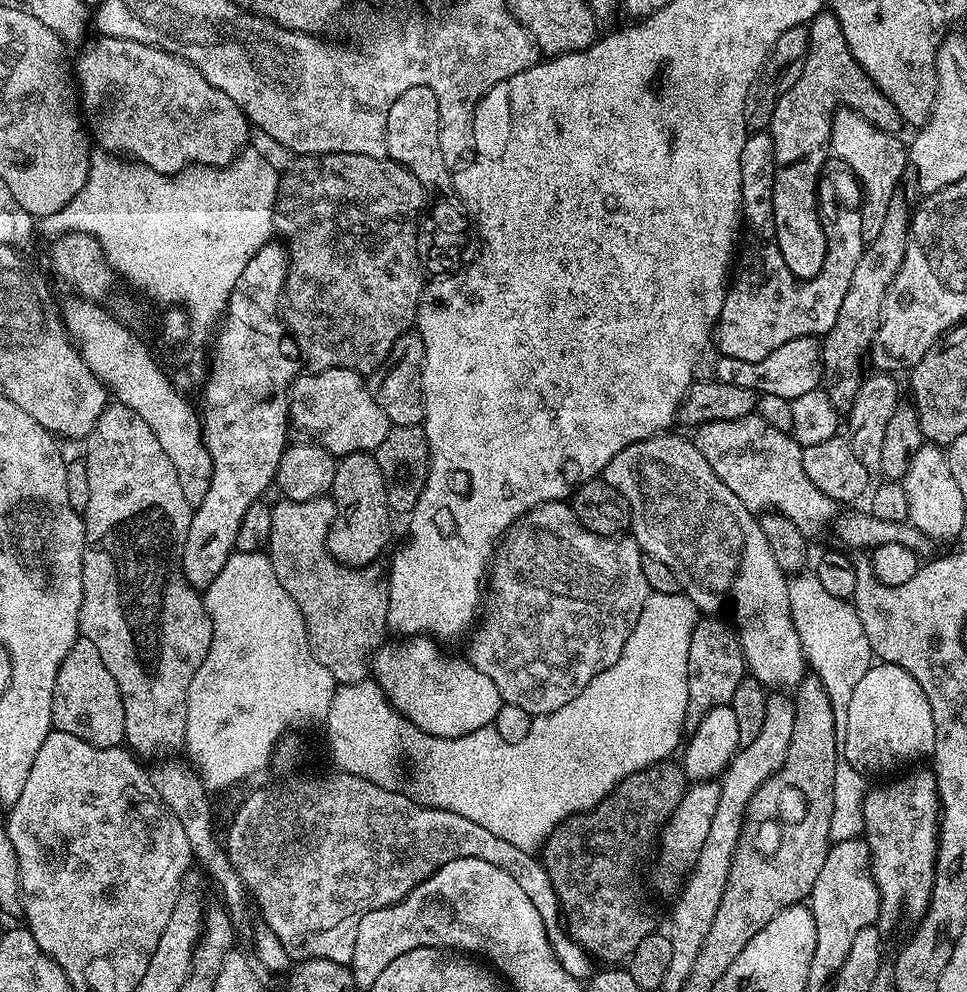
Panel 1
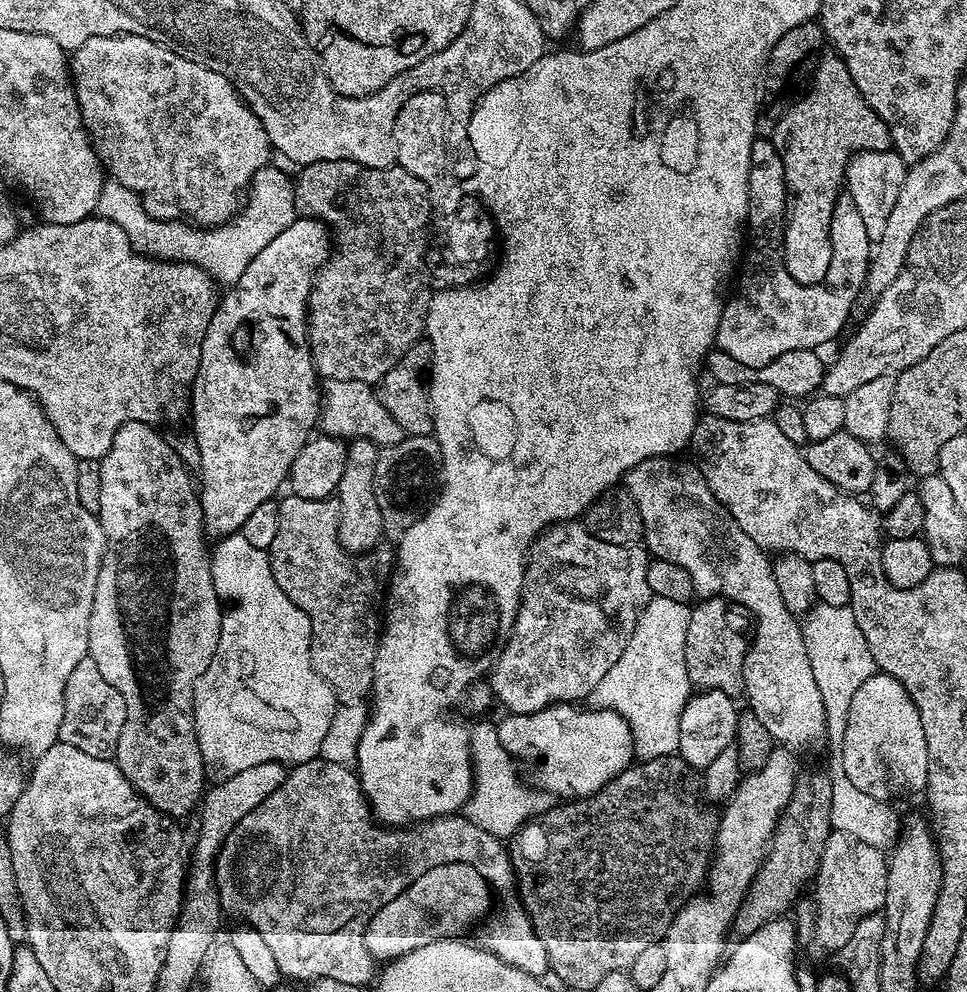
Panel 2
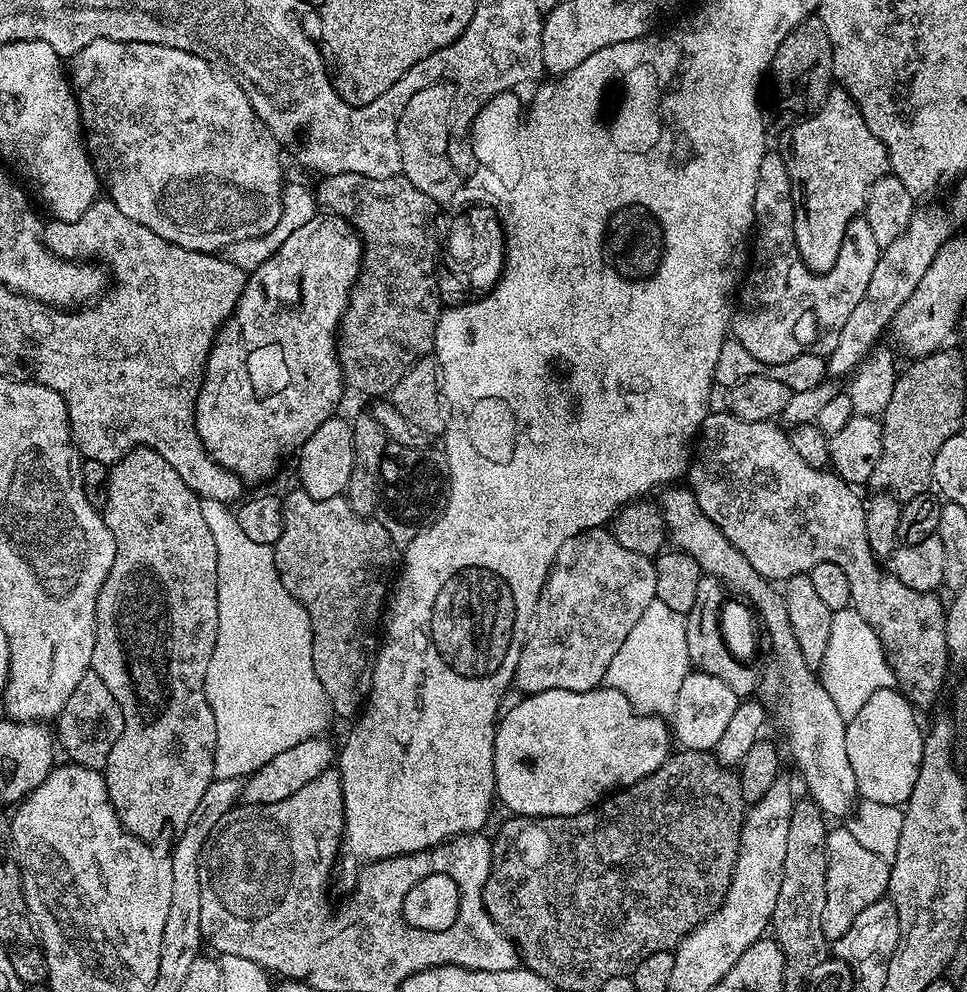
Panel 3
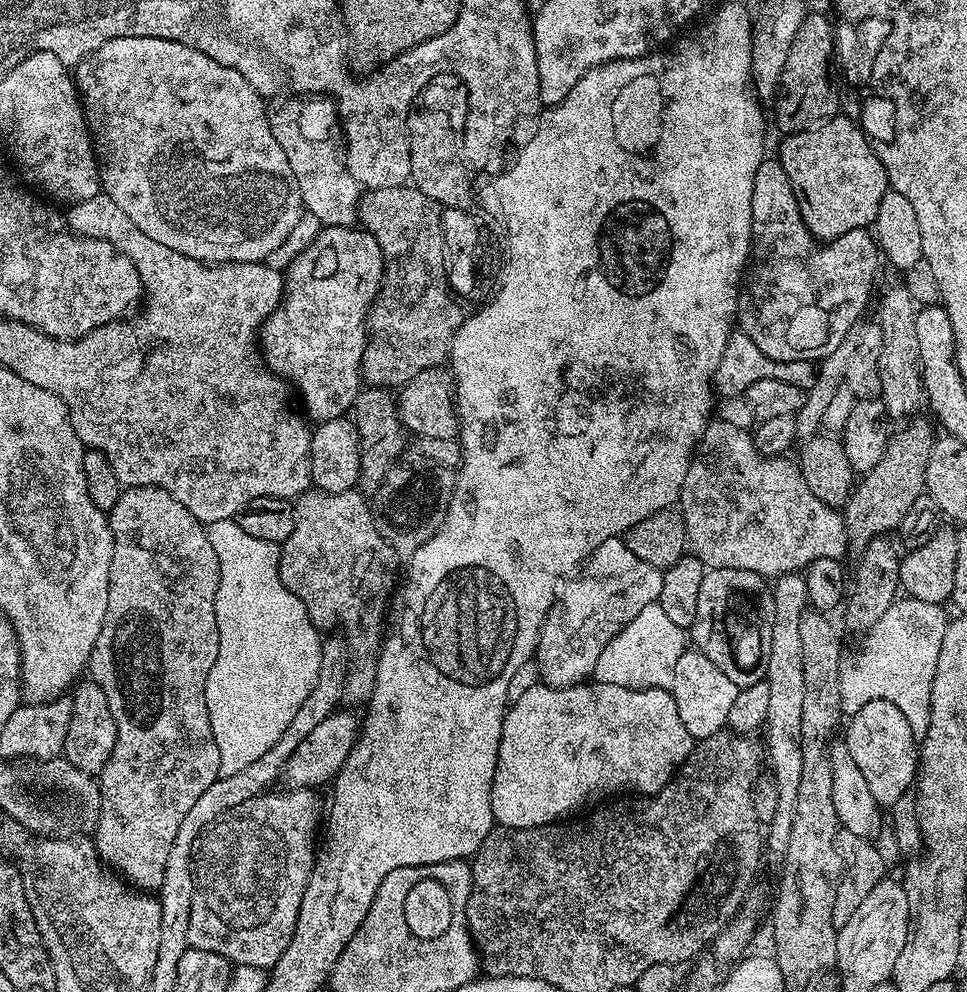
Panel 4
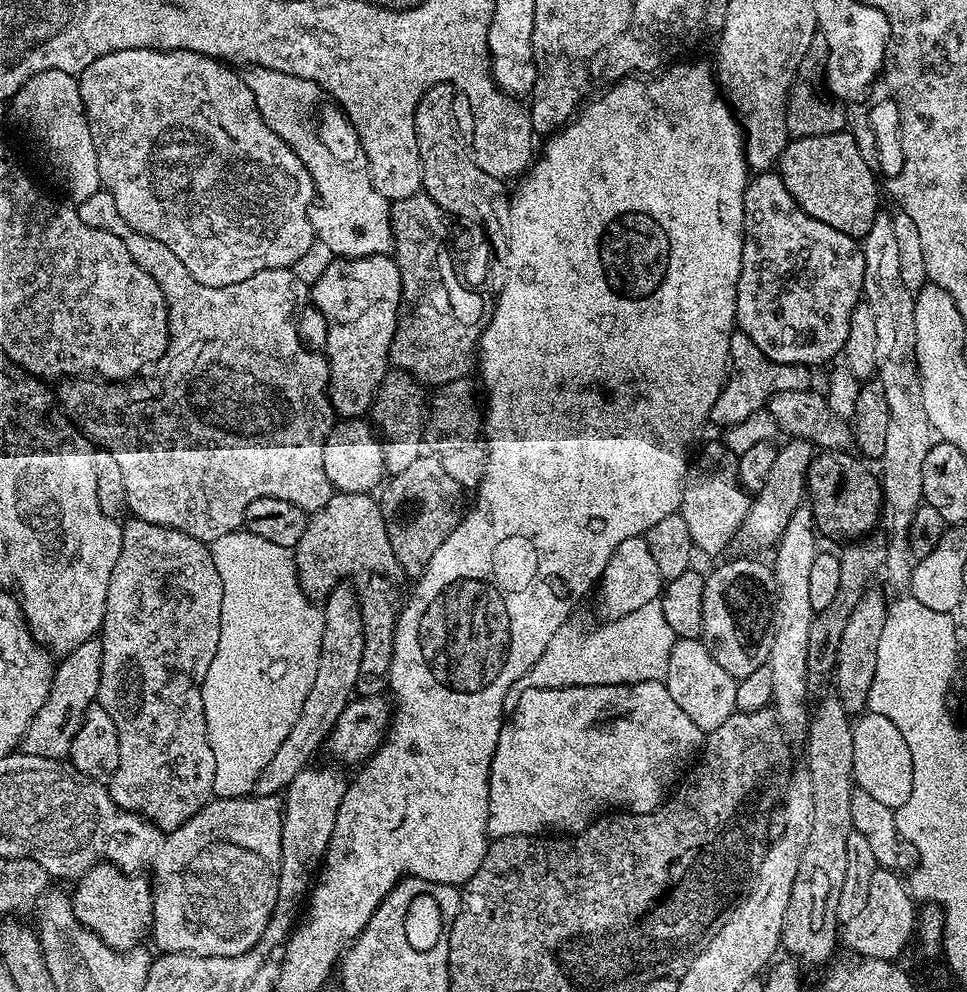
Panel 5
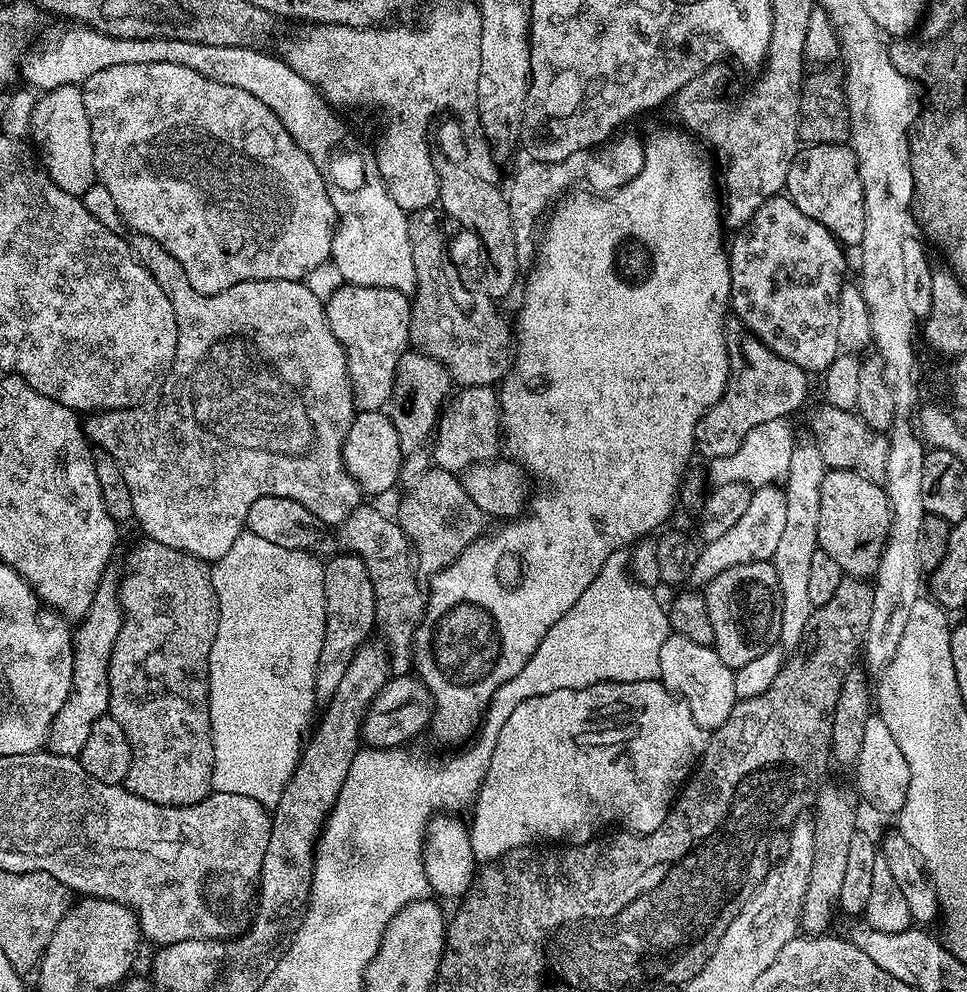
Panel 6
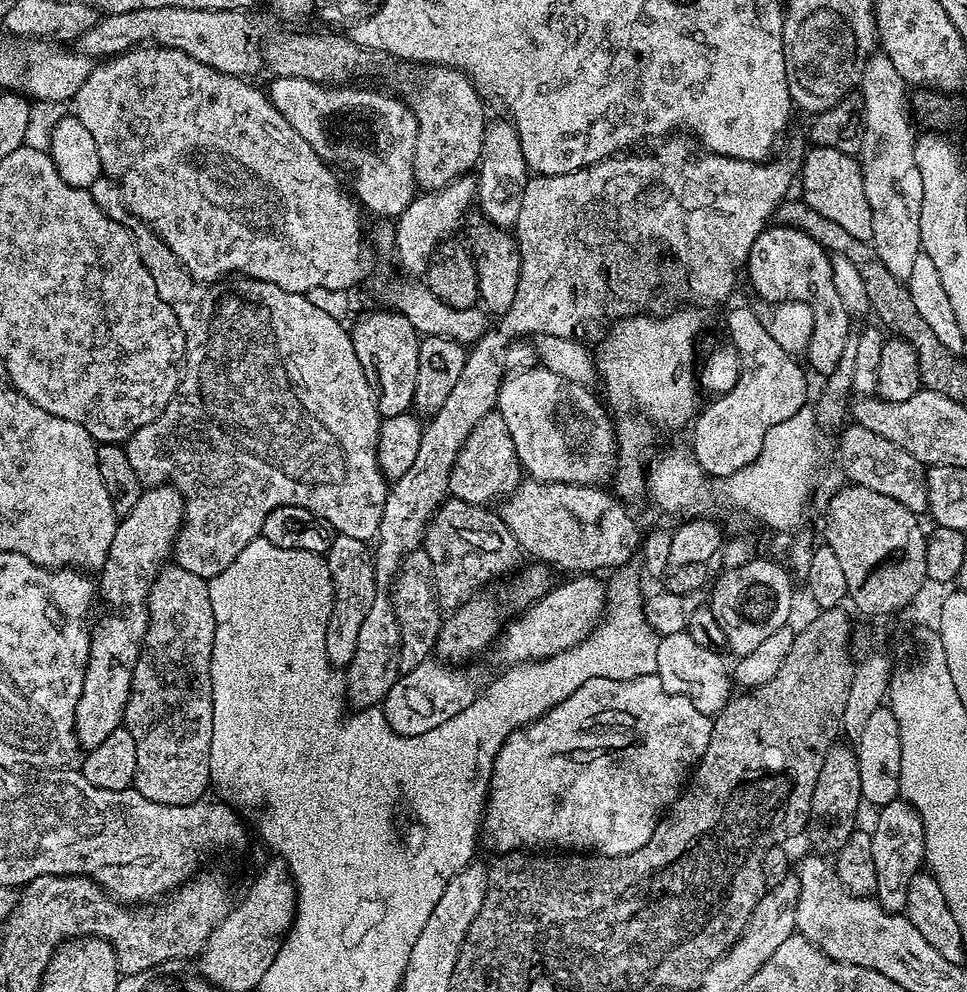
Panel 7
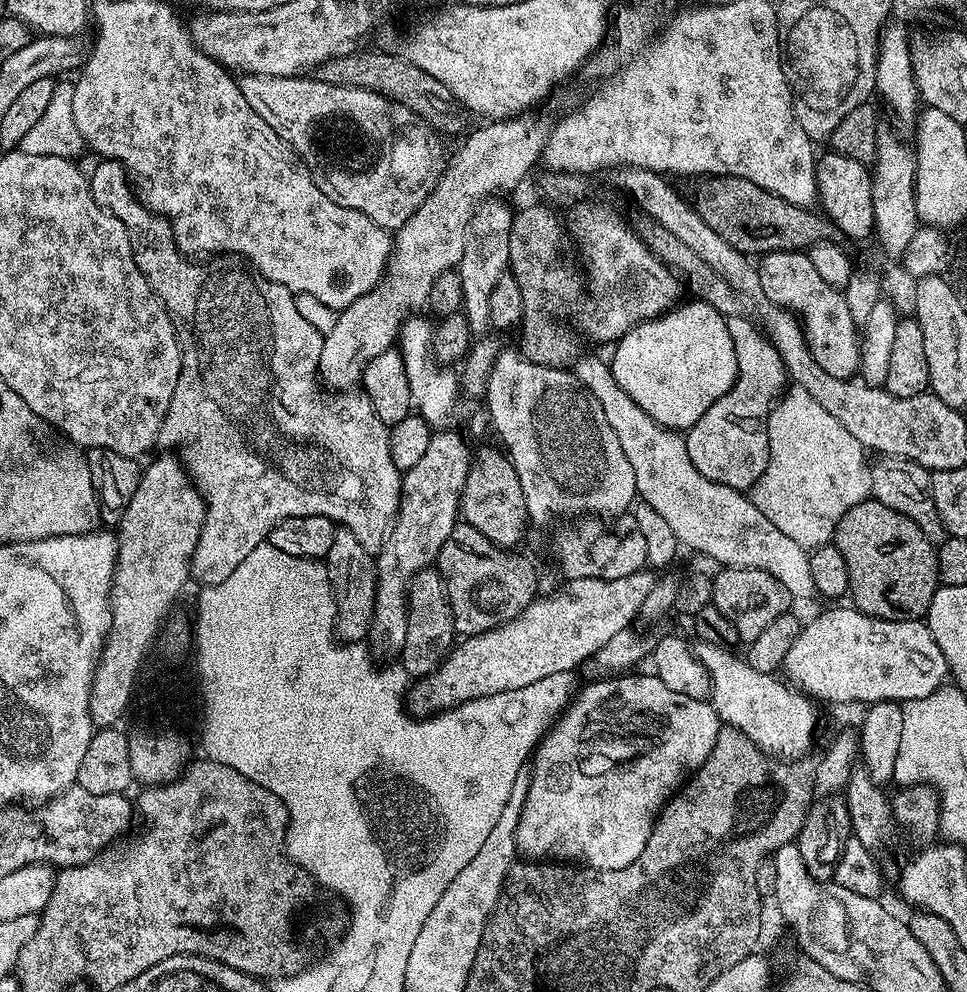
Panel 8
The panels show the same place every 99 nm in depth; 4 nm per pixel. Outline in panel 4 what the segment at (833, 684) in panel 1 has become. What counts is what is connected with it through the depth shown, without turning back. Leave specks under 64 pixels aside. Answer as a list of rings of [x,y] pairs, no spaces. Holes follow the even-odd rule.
[[[898,598],[890,606],[890,610],[886,610],[886,614],[883,618],[874,625],[873,628],[869,628],[864,640],[860,644],[860,649],[850,655],[843,661],[840,670],[840,686],[841,686],[841,710],[844,714],[851,714],[862,710],[862,706],[866,706],[870,702],[875,700],[885,700],[886,702],[894,702],[894,706],[898,706],[898,710],[902,710],[902,714],[906,714],[906,722],[910,722],[910,730],[918,738],[923,738],[928,730],[928,707],[930,706],[930,686],[934,686],[934,670],[938,666],[938,654],[942,650],[942,636],[946,634],[946,626],[948,625],[950,616],[949,613],[944,613],[945,609],[938,604],[927,604],[921,600],[914,600],[911,598]]]

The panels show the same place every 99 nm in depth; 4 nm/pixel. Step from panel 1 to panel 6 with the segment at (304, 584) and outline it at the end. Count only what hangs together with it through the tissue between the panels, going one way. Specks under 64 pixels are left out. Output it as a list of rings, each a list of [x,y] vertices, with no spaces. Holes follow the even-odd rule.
[[[361,506],[353,510],[339,525],[343,551],[366,562],[370,582],[376,595],[375,631],[384,641],[388,650],[388,666],[392,676],[407,676],[413,671],[412,639],[416,636],[416,627],[424,617],[426,603],[422,584],[416,581],[417,569],[414,567],[414,553],[408,536],[400,529],[399,523],[388,516],[383,516],[376,508]]]

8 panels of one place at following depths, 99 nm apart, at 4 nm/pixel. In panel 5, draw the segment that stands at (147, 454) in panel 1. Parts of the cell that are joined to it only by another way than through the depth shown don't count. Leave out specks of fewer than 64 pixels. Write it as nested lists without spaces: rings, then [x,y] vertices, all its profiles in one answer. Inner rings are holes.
[[[128,518],[122,524],[122,550],[118,550],[118,562],[114,562],[114,571],[110,573],[110,586],[106,590],[106,614],[100,627],[98,639],[102,642],[102,666],[100,667],[100,695],[98,702],[114,718],[118,726],[118,770],[107,781],[108,792],[119,808],[128,812],[137,812],[145,820],[157,824],[161,830],[171,830],[182,826],[199,808],[203,808],[214,793],[214,750],[210,750],[210,738],[206,730],[206,714],[202,706],[202,685],[210,662],[218,650],[218,634],[222,622],[222,578],[218,578],[218,566],[212,557],[212,549],[203,540],[190,538],[190,534],[179,532],[166,526],[147,524],[144,520]],[[97,862],[91,870],[75,881],[76,892],[71,895],[72,909],[81,922],[97,932],[111,948],[135,948],[143,936],[149,935],[154,910],[153,885],[144,874],[133,874],[117,868],[111,862]]]

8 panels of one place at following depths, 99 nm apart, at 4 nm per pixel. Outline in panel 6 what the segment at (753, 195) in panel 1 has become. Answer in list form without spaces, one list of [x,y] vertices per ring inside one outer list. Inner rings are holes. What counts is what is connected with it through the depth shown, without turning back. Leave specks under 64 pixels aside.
[[[781,194],[771,196],[765,204],[758,206],[758,210],[754,214],[754,218],[750,218],[750,222],[744,225],[735,233],[736,238],[731,239],[730,251],[728,253],[728,265],[730,266],[730,286],[732,287],[732,295],[730,297],[730,312],[733,317],[736,316],[741,325],[747,328],[753,336],[768,348],[774,350],[776,354],[782,358],[786,358],[790,362],[794,362],[803,368],[809,374],[822,374],[830,366],[830,362],[834,362],[834,358],[839,356],[842,349],[838,342],[838,300],[840,291],[846,282],[844,271],[850,268],[846,259],[845,249],[840,241],[836,240],[830,234],[830,230],[826,230],[826,226],[822,226],[822,222],[814,222],[814,218],[810,218],[807,214],[802,214],[802,210],[798,210],[798,206],[794,206],[794,202],[788,199],[787,195]]]

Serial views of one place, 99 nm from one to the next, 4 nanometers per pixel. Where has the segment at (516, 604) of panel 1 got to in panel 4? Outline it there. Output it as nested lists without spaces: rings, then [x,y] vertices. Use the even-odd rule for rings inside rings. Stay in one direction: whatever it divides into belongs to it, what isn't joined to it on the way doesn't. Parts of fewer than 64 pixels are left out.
[[[617,538],[602,542],[593,550],[590,557],[592,564],[592,576],[584,576],[569,592],[561,591],[558,603],[551,608],[540,628],[540,637],[536,643],[536,655],[534,665],[540,671],[539,679],[549,688],[574,688],[577,684],[583,684],[595,673],[598,666],[598,658],[602,658],[602,650],[612,643],[612,639],[620,634],[620,631],[638,614],[642,614],[645,606],[657,603],[662,594],[663,571],[650,562],[642,562],[634,553],[625,546],[623,539]]]

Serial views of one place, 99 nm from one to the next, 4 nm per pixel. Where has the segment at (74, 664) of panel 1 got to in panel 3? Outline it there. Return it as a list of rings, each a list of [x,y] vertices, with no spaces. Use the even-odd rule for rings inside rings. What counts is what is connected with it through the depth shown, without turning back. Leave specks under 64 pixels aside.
[[[91,670],[84,675],[82,682],[78,682],[78,686],[74,686],[70,699],[66,701],[66,706],[62,706],[54,721],[59,747],[61,744],[68,755],[65,757],[73,764],[97,770],[106,766],[106,758],[110,750],[114,750],[114,742],[118,742],[123,729],[122,710],[118,702],[114,702],[114,694],[110,694],[106,682],[102,682],[102,678],[98,678],[98,674]]]

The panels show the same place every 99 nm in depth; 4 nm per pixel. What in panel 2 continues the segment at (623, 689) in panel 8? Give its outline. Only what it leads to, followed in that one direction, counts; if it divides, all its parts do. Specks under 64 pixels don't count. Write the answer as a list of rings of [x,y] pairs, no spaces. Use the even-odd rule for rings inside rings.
[[[565,702],[551,704],[549,708],[530,714],[508,714],[505,717],[496,724],[502,746],[517,761],[536,760],[536,784],[553,797],[593,796],[633,763],[630,726],[609,708]]]

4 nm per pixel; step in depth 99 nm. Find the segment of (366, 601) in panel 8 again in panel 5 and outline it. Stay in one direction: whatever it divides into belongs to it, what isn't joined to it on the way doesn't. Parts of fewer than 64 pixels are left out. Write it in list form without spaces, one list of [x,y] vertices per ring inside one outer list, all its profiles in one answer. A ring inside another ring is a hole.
[[[342,583],[323,601],[324,629],[322,630],[322,650],[318,658],[318,670],[314,674],[314,686],[310,686],[310,694],[306,694],[306,702],[302,702],[302,714],[294,726],[290,726],[290,734],[286,734],[286,742],[278,746],[278,754],[270,758],[270,762],[262,770],[256,780],[255,795],[274,796],[283,793],[298,778],[303,768],[313,763],[312,755],[321,751],[332,728],[338,722],[342,710],[354,698],[358,674],[362,666],[362,646],[364,645],[364,623],[362,610],[356,592],[347,583]]]

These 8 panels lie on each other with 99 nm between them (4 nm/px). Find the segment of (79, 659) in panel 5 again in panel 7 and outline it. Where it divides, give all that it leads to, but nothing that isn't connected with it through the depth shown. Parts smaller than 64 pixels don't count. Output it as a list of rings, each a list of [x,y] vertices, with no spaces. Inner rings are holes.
[[[157,484],[143,489],[130,514],[119,517],[114,530],[114,542],[106,554],[106,562],[98,569],[98,596],[109,604],[108,616],[100,620],[100,625],[90,632],[90,650],[86,662],[86,674],[82,682],[82,698],[76,707],[76,742],[81,749],[98,746],[109,734],[124,723],[126,702],[132,689],[132,668],[140,657],[140,647],[144,644],[144,634],[148,629],[148,591],[161,568],[169,563],[174,552],[176,535],[184,524],[185,498],[170,484]]]

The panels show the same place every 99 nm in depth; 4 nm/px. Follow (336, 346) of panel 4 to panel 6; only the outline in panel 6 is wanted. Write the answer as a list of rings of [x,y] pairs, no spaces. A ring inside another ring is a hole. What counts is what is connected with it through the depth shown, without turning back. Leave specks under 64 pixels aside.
[[[343,284],[326,302],[330,330],[334,330],[334,338],[344,345],[344,353],[348,355],[348,377],[352,383],[352,397],[357,409],[361,412],[379,412],[391,401],[392,392],[396,388],[396,371],[405,352],[410,348],[410,318],[412,317],[412,301],[409,293],[399,292],[393,288],[382,286],[358,286]]]

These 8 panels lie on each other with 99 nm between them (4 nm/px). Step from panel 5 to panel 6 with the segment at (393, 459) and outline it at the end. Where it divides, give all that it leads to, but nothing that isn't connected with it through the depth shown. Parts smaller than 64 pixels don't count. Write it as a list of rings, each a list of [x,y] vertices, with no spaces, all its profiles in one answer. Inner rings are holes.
[[[415,350],[405,352],[396,371],[396,388],[392,392],[390,401],[390,415],[394,428],[398,430],[399,442],[405,454],[418,451],[429,443],[453,388],[452,376],[442,362],[438,362],[424,352]]]

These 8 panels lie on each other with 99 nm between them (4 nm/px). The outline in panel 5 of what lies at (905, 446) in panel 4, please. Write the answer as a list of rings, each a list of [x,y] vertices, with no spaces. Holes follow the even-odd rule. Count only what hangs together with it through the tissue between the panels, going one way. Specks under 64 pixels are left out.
[[[869,534],[863,538],[857,538],[843,545],[844,549],[839,549],[838,555],[842,566],[842,575],[838,585],[838,591],[831,600],[830,606],[826,610],[815,613],[812,625],[810,626],[810,646],[808,647],[808,670],[813,677],[824,676],[833,671],[836,667],[836,655],[838,654],[838,642],[842,642],[842,630],[846,630],[846,622],[850,619],[850,614],[854,611],[854,606],[862,598],[862,594],[867,592],[872,580],[876,575],[881,575],[888,545],[883,535]]]

